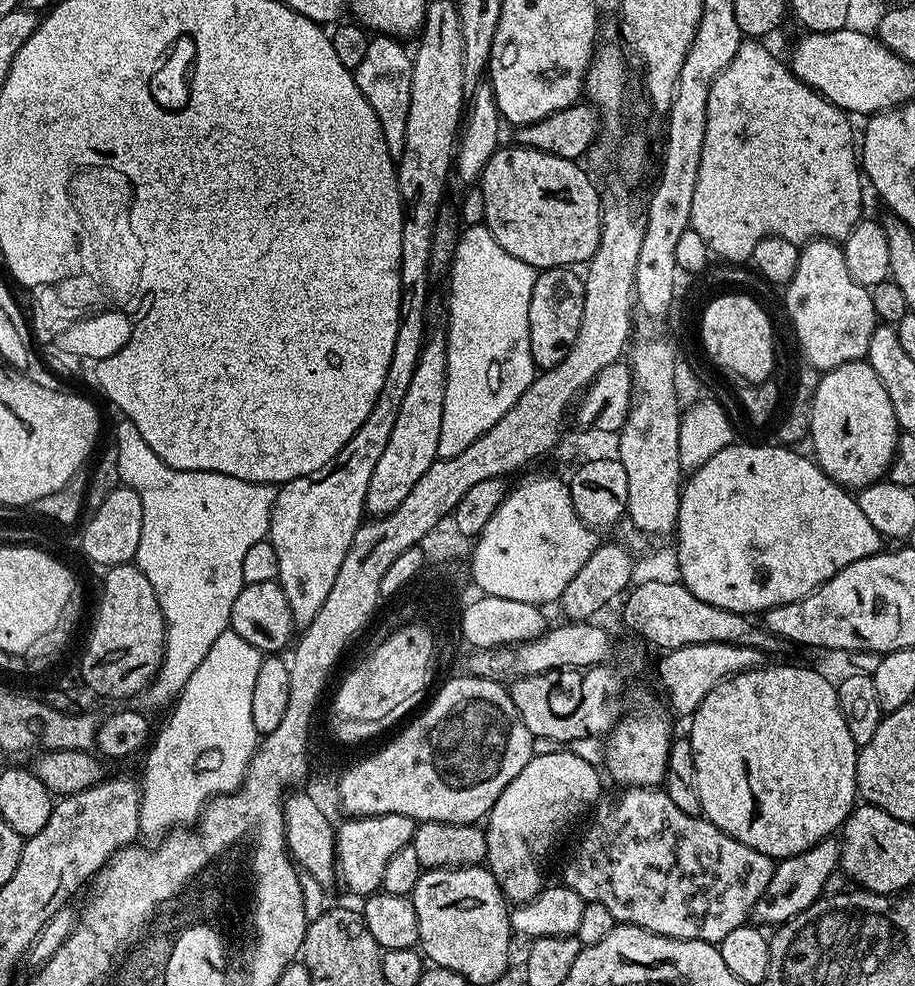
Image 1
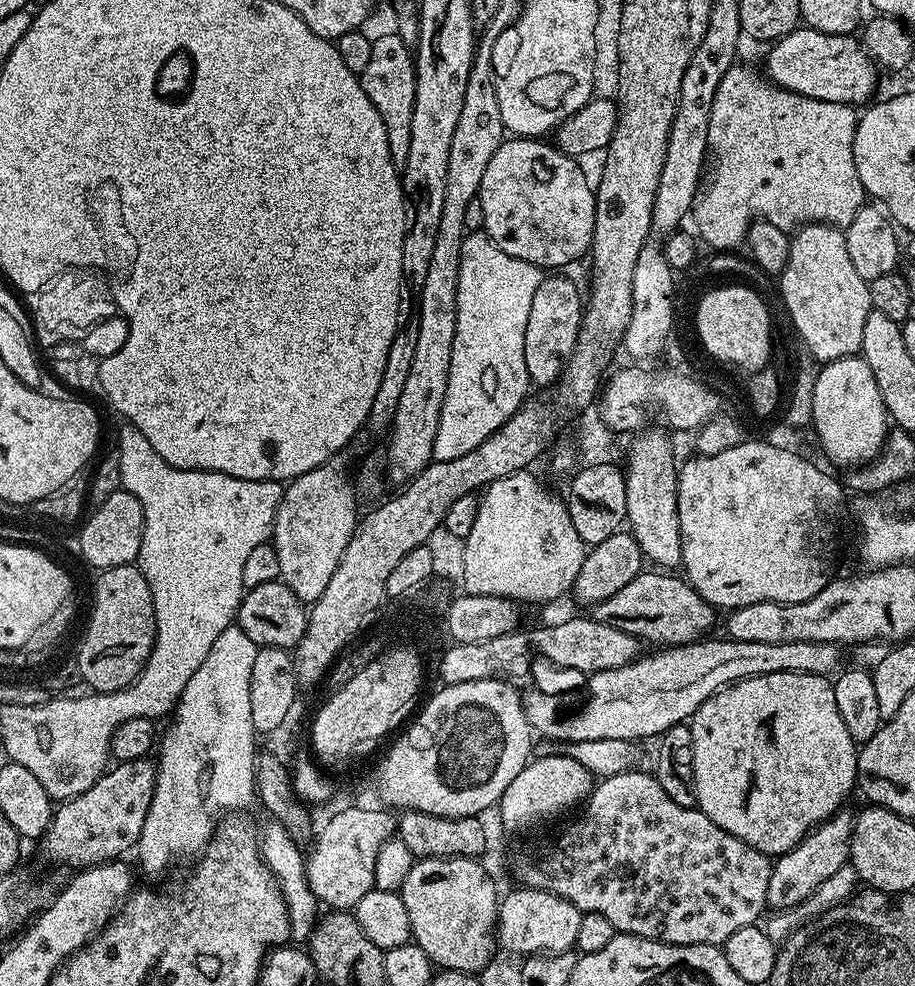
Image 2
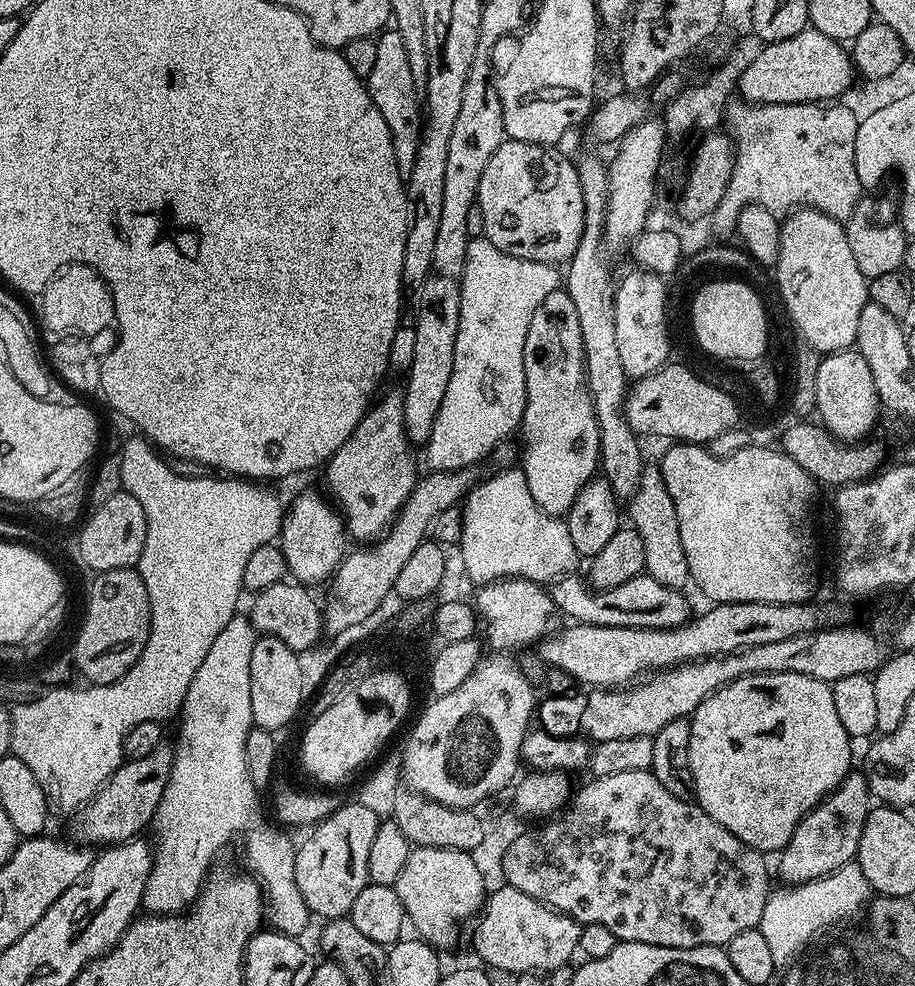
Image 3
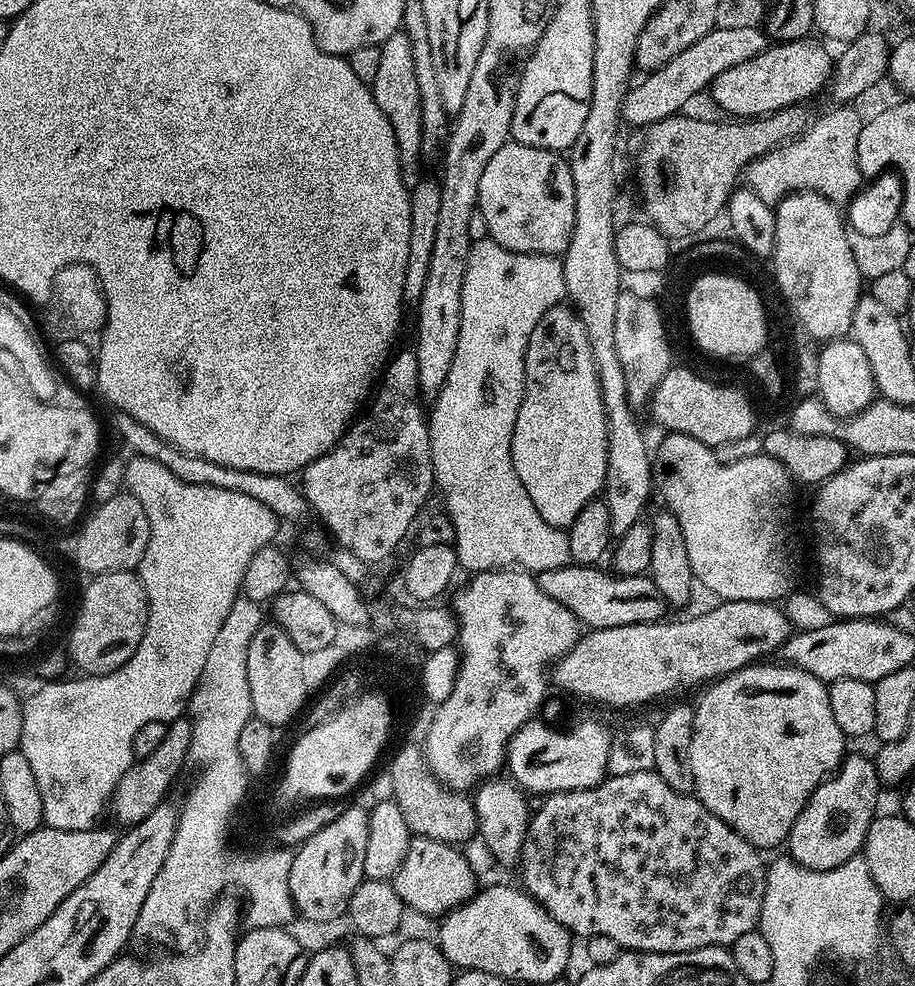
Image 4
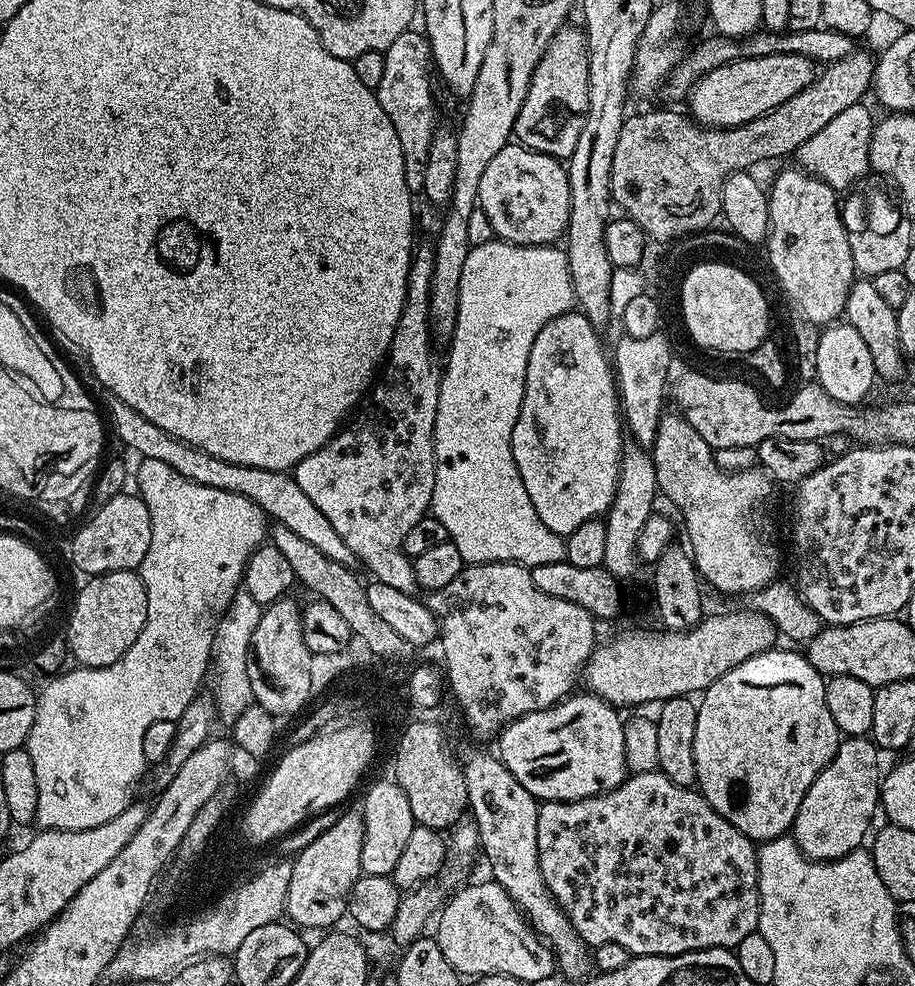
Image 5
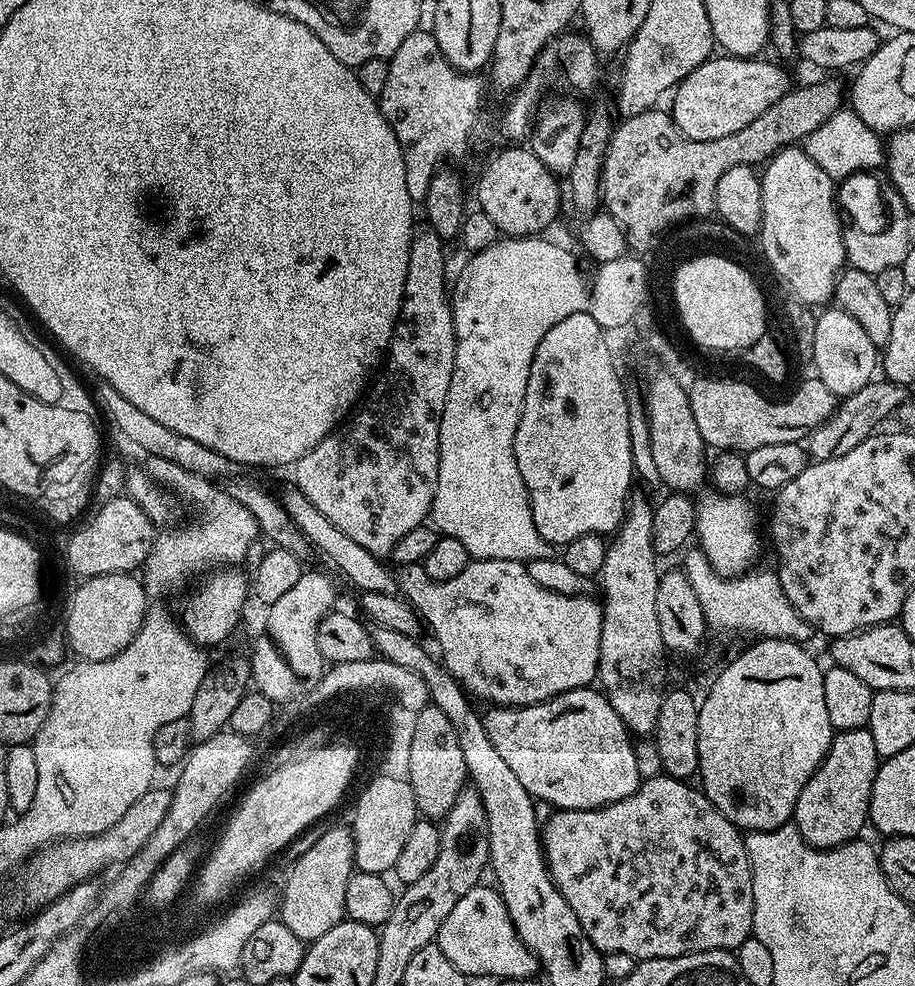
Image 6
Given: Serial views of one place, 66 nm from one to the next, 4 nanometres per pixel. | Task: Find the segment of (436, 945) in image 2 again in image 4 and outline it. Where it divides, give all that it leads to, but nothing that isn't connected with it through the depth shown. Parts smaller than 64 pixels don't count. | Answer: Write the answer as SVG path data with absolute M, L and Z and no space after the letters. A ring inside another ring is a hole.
M413 835L410 846L406 850L406 858L402 858L402 866L396 871L390 883L394 886L398 898L402 898L404 905L411 911L413 908L414 911L421 912L424 916L436 916L436 918L443 917L460 904L466 903L478 891L475 874L459 847L417 835Z

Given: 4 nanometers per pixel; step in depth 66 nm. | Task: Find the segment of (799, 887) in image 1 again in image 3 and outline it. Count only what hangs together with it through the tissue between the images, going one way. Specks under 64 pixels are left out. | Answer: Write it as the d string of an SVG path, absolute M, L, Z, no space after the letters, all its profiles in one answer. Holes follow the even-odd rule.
M853 770L848 777L841 782L834 791L829 792L821 800L817 808L811 808L798 822L790 842L779 853L780 876L785 885L805 884L811 880L817 880L823 876L834 874L842 866L853 863L858 850L858 842L862 842L862 826L866 826L866 818L874 807L874 797L868 790L868 779L864 777L863 771Z

